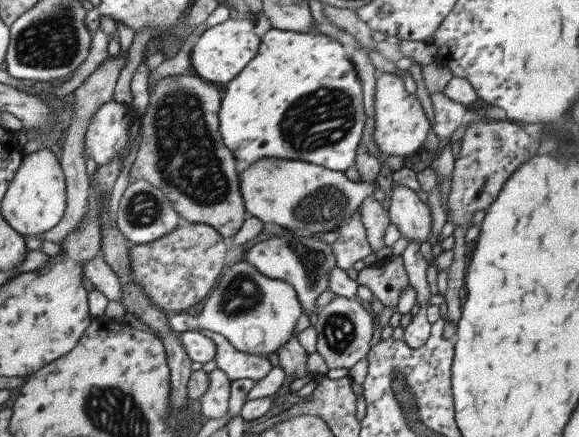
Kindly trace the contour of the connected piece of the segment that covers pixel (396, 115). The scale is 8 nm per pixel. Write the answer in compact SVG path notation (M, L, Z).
M374 73L375 85L373 95L374 131L372 139L379 151L386 155L400 155L412 157L414 153L422 150L422 141L428 133L430 123L414 94L404 90L402 78L394 73Z

